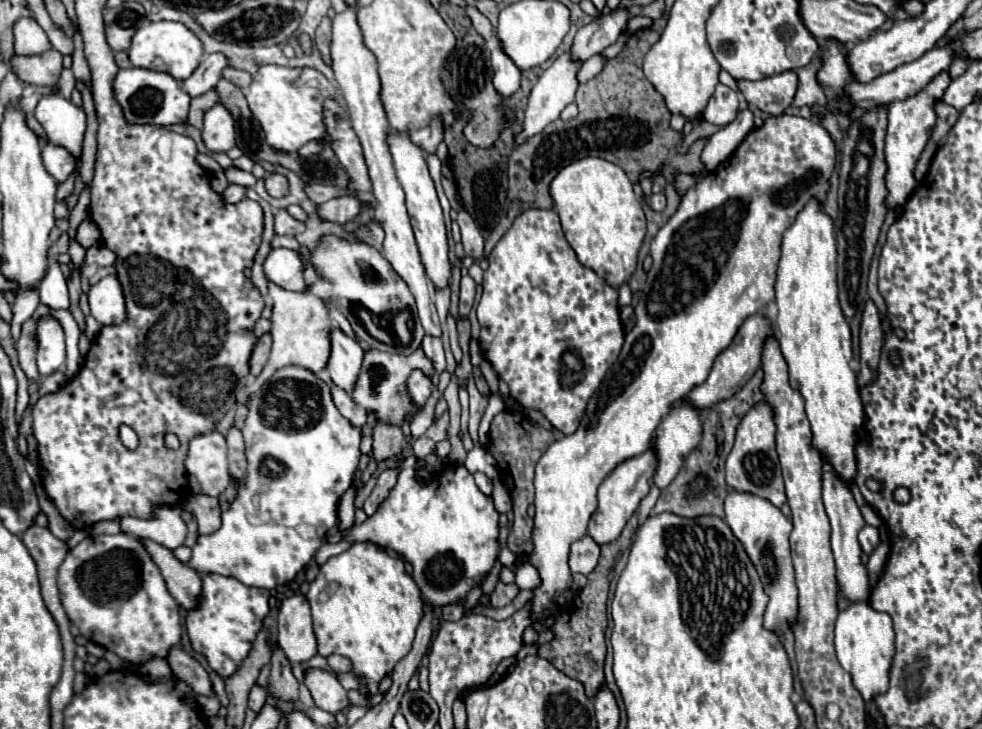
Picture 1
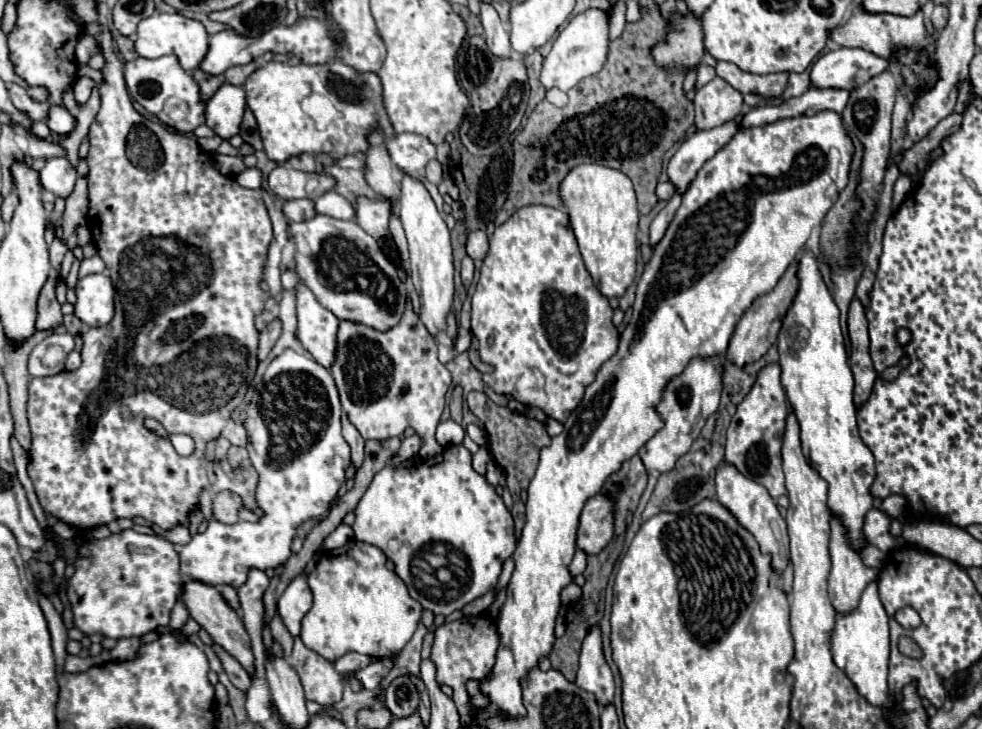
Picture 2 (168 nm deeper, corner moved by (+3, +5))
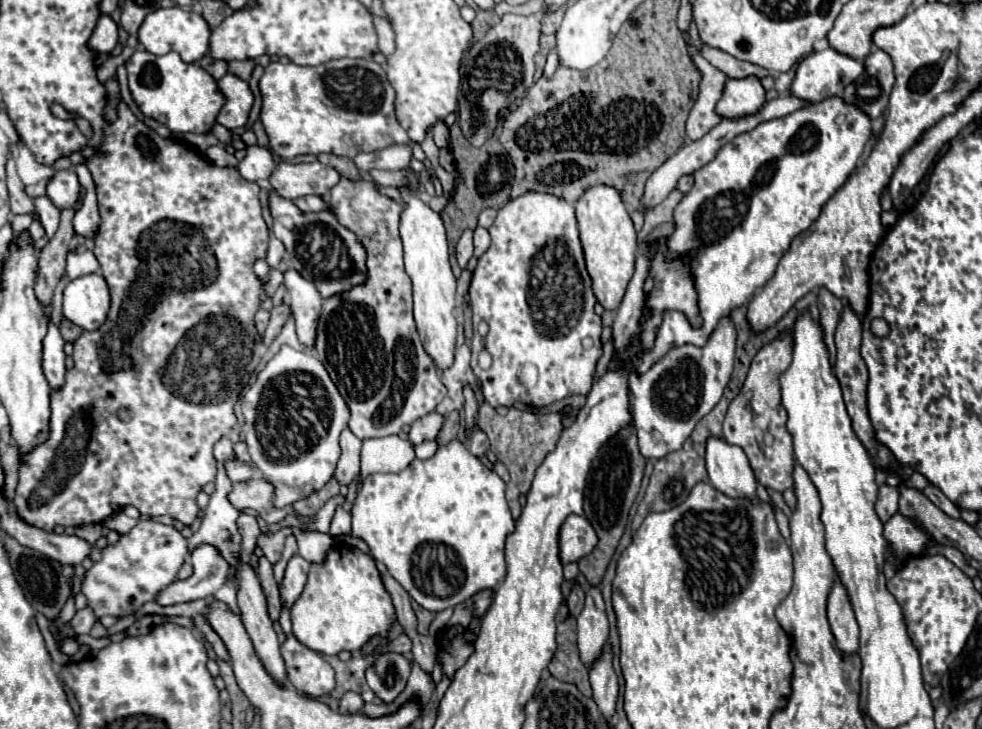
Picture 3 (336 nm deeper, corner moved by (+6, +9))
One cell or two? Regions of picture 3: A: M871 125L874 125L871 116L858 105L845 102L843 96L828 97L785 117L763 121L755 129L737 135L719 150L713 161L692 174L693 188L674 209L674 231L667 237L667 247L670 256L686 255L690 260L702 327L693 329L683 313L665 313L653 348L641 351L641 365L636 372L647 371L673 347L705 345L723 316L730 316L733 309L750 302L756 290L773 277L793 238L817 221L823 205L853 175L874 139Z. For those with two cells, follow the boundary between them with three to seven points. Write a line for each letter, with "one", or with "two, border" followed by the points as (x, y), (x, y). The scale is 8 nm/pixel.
A: one

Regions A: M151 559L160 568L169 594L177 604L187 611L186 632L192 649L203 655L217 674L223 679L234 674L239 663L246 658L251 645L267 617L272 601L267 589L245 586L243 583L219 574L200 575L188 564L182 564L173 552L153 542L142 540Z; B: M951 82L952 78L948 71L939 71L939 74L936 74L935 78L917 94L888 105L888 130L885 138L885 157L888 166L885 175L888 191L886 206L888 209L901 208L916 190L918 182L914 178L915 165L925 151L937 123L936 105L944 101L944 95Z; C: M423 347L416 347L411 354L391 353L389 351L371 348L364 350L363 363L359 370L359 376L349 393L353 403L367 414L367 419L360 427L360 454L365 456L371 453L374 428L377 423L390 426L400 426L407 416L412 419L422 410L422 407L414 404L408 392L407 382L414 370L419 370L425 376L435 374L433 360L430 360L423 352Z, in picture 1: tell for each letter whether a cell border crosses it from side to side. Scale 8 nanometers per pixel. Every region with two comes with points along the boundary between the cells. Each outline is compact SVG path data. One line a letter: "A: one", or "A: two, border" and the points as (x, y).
A: two, border (201, 575), (202, 588), (198, 603), (187, 612)
B: one
C: one

